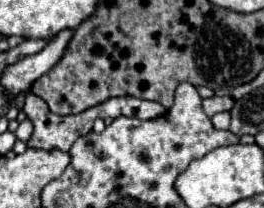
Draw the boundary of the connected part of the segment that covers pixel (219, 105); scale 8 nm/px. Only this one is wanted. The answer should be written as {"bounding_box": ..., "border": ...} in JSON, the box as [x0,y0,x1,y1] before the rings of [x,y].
{"bounding_box":[203,97,233,117],"border":[[[211,97],[211,99],[203,99],[203,111],[213,117],[215,113],[221,111],[231,111],[233,107],[233,99],[231,97]]]}

